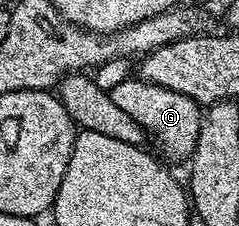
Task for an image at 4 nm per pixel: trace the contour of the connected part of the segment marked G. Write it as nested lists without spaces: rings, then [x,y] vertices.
[[[137,77],[120,81],[120,85],[116,85],[116,89],[109,92],[112,101],[116,101],[116,106],[124,109],[124,113],[128,113],[128,117],[132,117],[136,125],[144,128],[152,143],[154,139],[155,145],[163,151],[161,154],[167,160],[189,160],[191,153],[196,149],[196,137],[200,137],[200,125],[204,114],[203,108],[196,101],[192,101],[192,97],[184,97],[184,93],[164,89]]]

